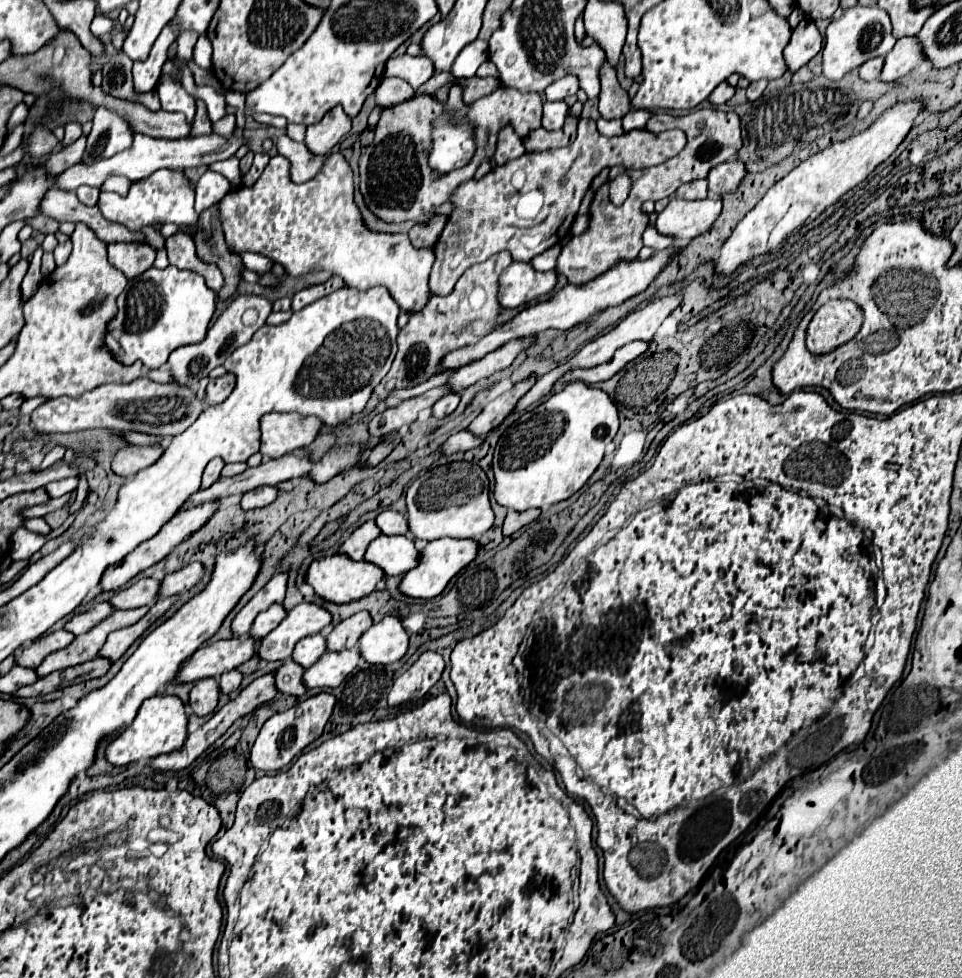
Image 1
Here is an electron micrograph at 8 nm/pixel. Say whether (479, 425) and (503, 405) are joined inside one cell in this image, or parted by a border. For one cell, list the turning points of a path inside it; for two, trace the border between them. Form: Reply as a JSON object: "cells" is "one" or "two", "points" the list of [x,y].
{"cells":"one","points":[[491,414]]}

